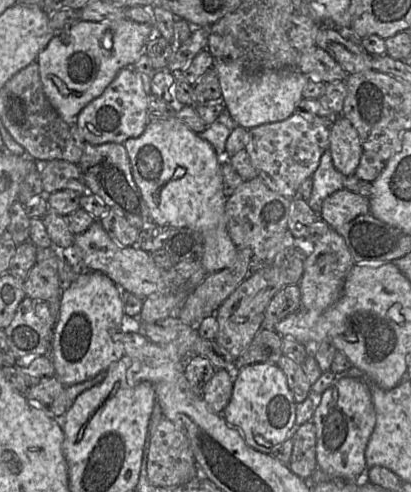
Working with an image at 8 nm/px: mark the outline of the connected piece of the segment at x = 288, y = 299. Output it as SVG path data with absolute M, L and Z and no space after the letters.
M298 284L288 285L278 291L269 302L262 328L274 330L275 325L301 308L301 291Z

